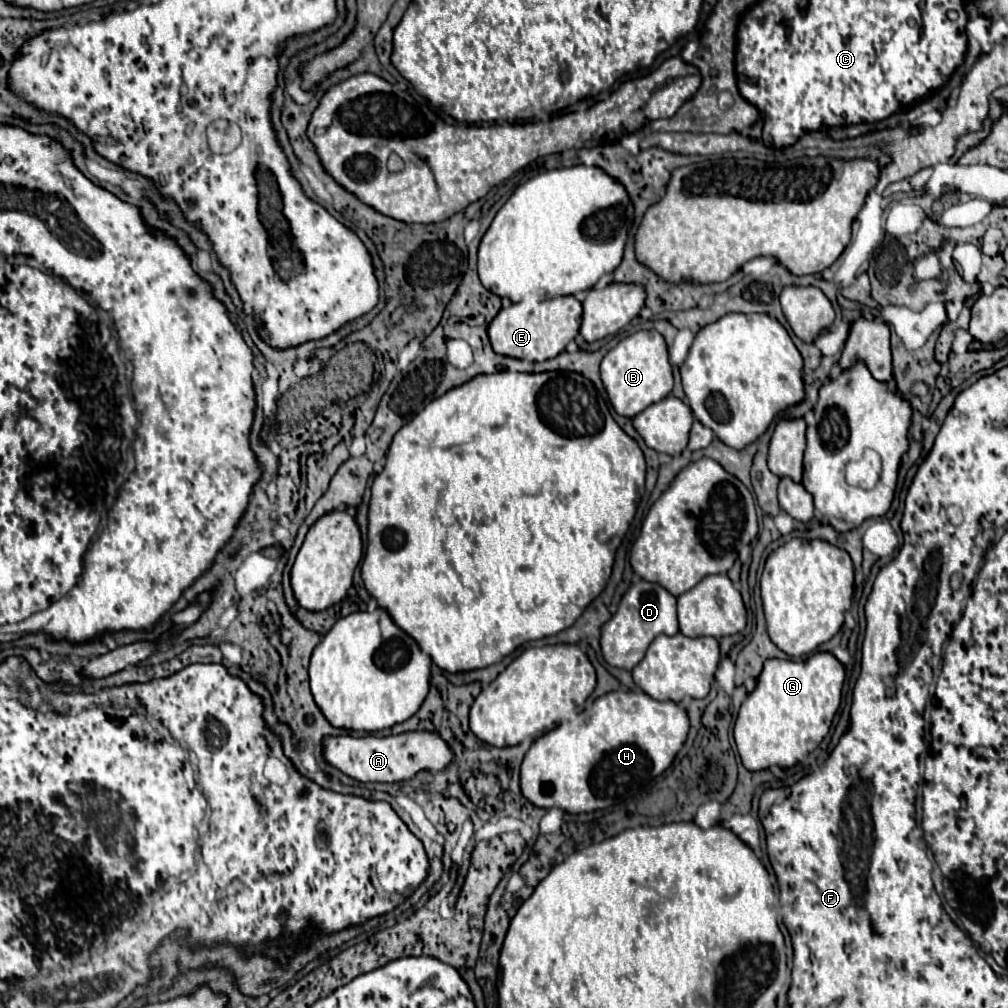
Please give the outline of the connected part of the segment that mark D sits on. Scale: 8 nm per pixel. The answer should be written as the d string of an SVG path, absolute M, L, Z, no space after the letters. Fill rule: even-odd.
M637 580L621 598L619 608L611 616L611 620L607 620L601 626L601 652L605 662L621 670L633 670L645 656L655 636L677 634L679 626L677 626L675 604L677 604L677 598L671 596L663 586L647 580Z

